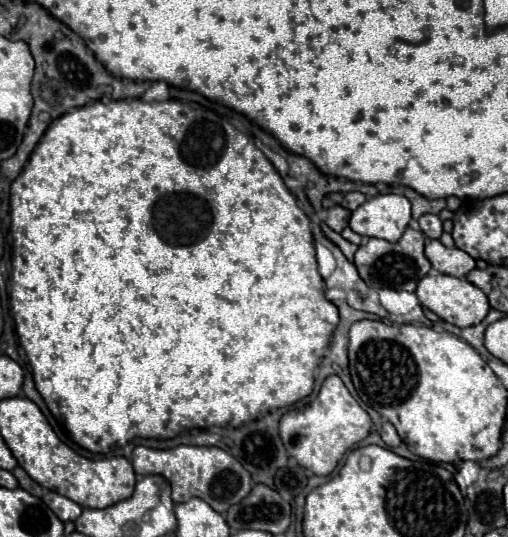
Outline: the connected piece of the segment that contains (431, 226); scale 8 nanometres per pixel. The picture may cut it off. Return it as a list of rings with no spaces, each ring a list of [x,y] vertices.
[[[424,214],[424,216],[418,220],[418,224],[420,224],[420,230],[422,230],[430,240],[440,238],[440,234],[442,234],[442,220],[440,220],[436,214]]]

